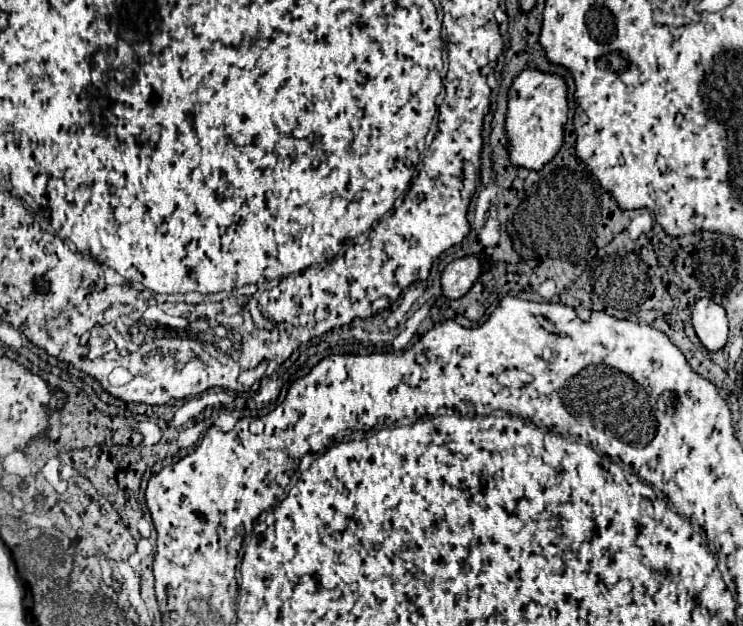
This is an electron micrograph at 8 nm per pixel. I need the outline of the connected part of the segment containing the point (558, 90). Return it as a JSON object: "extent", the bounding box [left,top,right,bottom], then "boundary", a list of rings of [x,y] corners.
{"extent":[506,70,566,170],"boundary":[[[524,70],[518,74],[508,90],[506,110],[506,140],[508,158],[516,168],[540,170],[548,164],[564,142],[566,124],[566,84],[558,74],[544,74],[540,70]]]}

